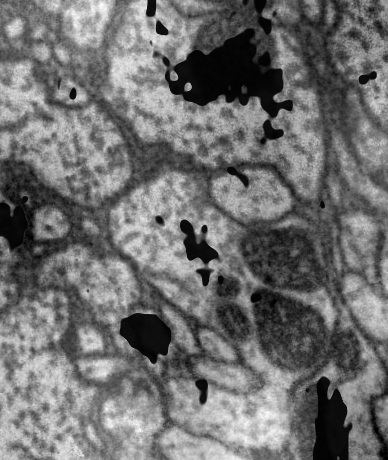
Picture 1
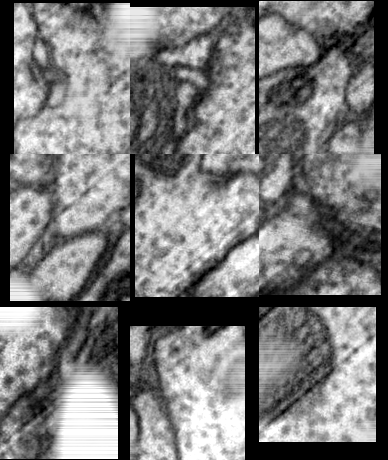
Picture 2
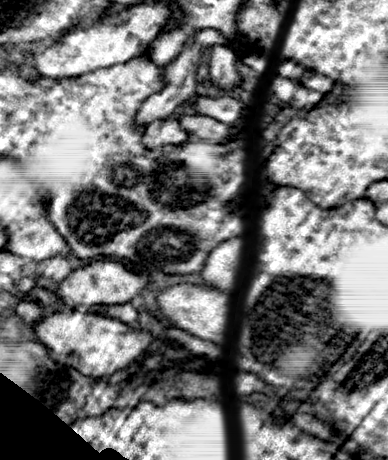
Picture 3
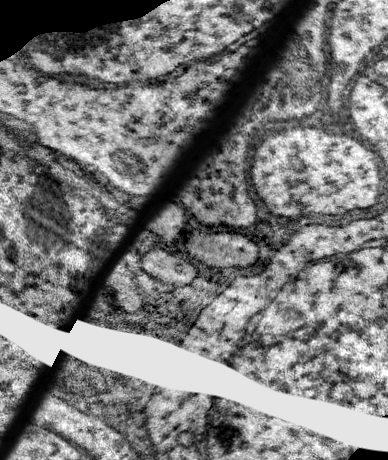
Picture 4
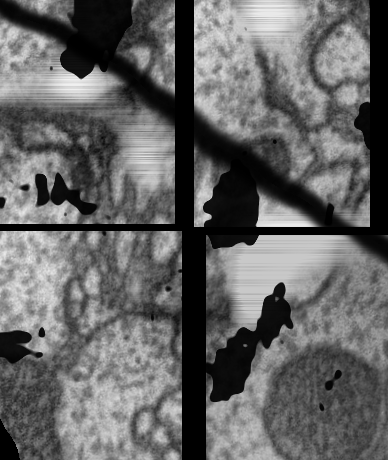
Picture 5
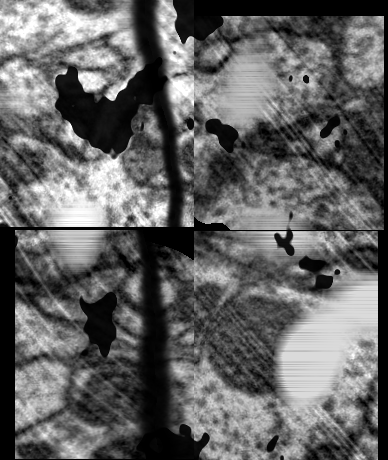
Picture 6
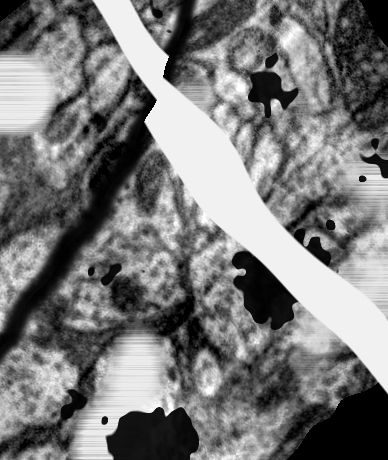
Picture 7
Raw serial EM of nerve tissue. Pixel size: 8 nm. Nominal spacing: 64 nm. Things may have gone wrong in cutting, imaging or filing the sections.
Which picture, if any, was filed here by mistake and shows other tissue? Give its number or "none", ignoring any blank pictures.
4

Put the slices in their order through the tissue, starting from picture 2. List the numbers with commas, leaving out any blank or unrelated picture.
2, 5, 3, 6, 1, 7

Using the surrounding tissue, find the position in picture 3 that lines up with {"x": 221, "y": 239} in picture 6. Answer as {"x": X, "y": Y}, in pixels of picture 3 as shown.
{"x": 319, "y": 439}

